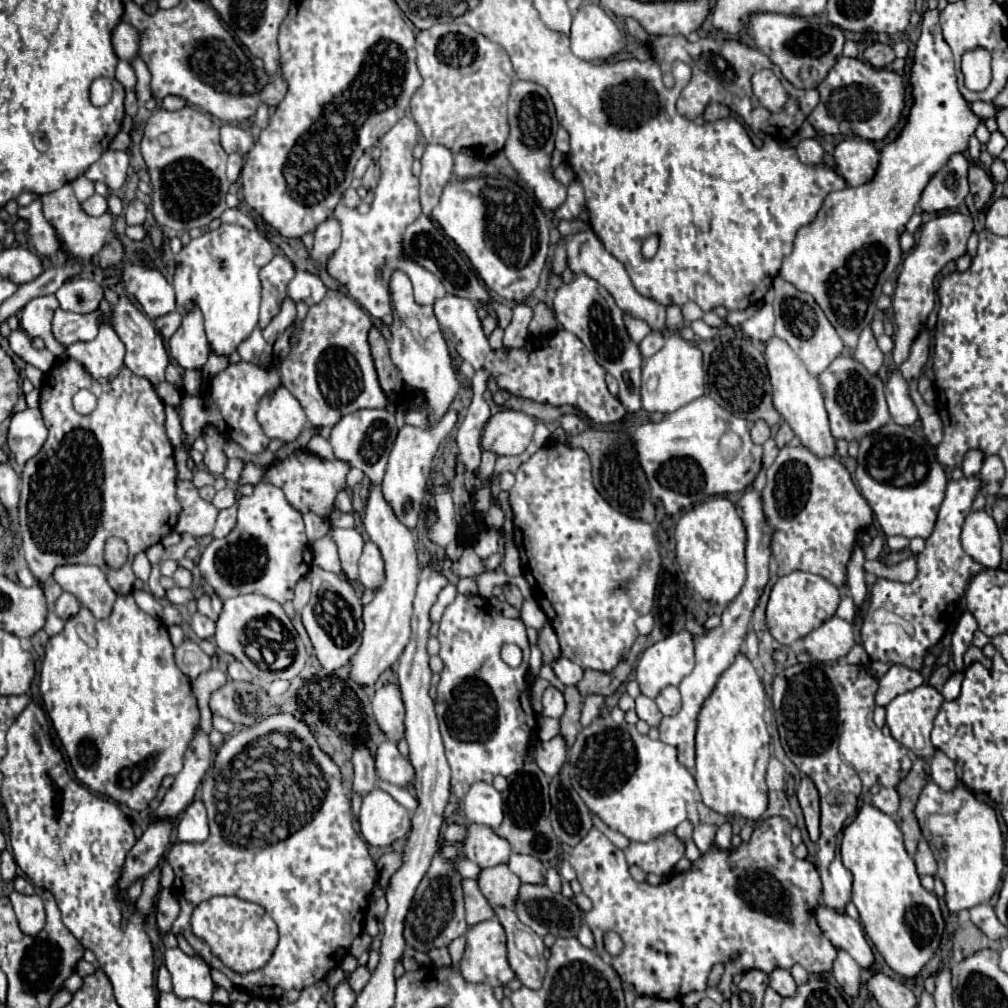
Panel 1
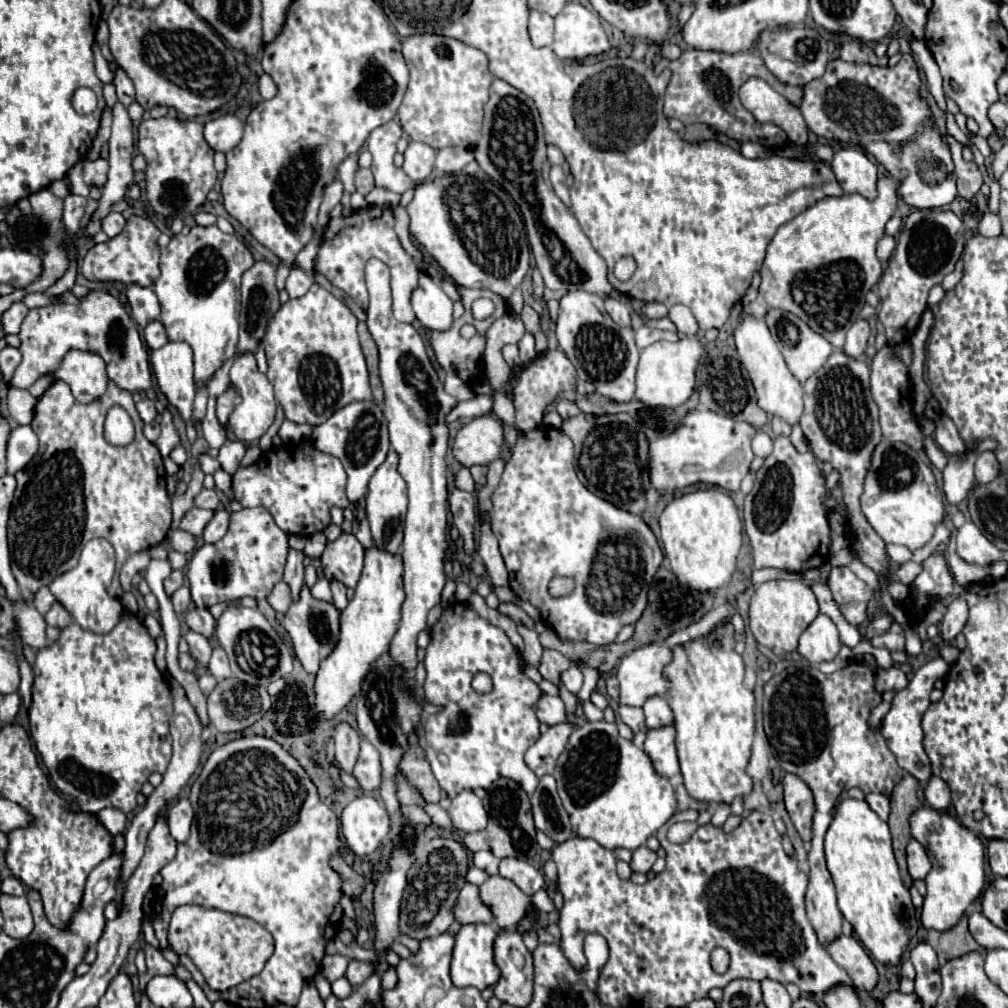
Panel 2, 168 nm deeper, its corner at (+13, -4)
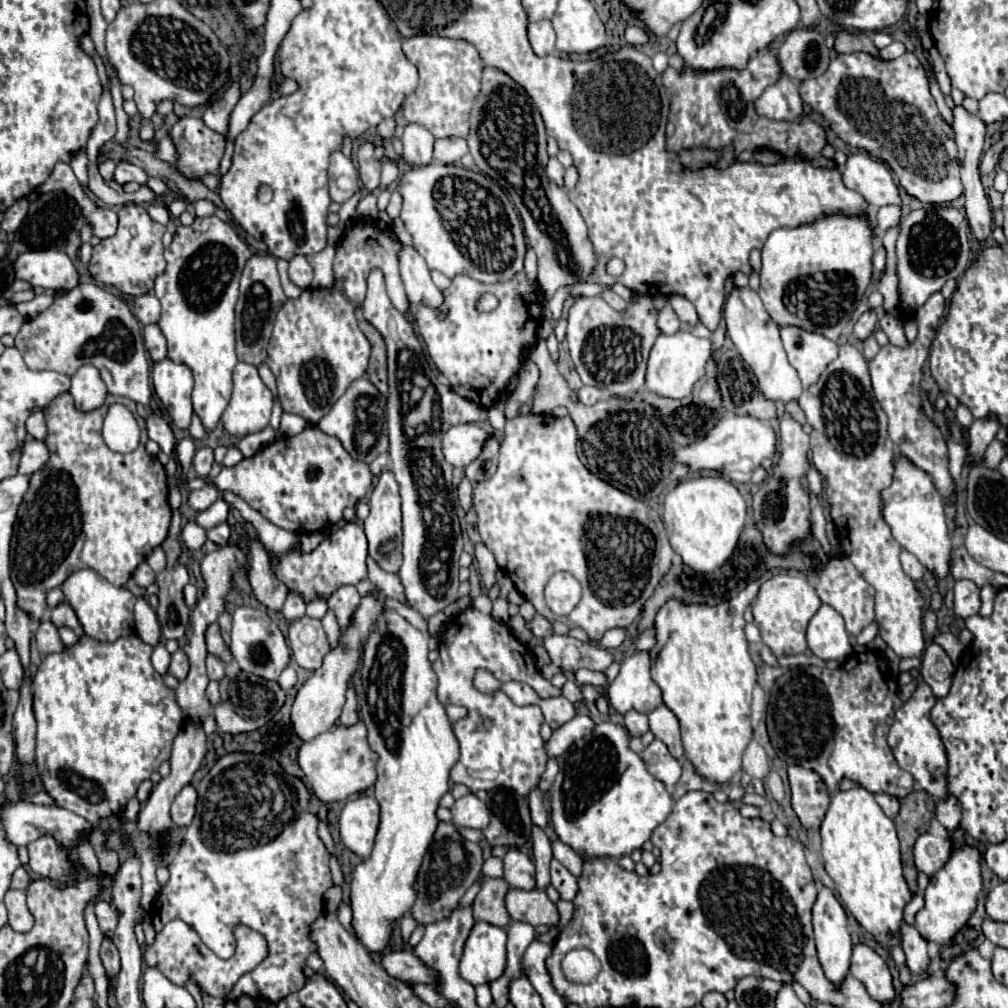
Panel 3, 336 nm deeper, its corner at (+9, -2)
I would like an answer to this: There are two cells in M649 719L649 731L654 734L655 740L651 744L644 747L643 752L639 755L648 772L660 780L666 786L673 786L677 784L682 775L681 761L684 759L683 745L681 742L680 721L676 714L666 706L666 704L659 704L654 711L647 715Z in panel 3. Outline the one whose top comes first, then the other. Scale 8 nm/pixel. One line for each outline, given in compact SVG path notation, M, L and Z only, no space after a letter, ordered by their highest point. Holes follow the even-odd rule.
M659 704L647 716L649 731L654 734L657 740L666 744L672 756L675 756L677 760L683 760L684 751L681 742L680 721L678 721L676 714L666 704Z
M655 739L651 744L644 747L639 756L644 760L648 772L654 778L657 778L666 786L675 787L682 775L682 760L677 760L675 756L672 756L666 744Z

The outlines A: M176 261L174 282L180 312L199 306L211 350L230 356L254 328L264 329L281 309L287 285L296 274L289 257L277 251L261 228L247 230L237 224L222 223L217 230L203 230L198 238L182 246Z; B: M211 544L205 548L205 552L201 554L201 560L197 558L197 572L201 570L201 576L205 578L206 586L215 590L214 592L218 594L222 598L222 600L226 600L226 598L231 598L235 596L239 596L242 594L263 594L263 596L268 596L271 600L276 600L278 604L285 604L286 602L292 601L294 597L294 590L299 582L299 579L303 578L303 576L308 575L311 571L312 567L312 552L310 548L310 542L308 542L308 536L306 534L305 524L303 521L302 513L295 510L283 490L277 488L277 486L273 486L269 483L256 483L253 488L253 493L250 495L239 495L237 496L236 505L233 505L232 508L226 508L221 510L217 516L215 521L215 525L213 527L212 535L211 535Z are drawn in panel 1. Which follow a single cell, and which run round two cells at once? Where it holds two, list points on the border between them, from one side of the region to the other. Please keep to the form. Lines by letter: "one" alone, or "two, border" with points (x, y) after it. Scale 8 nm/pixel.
A: two, border (276, 252), (258, 272), (261, 285), (258, 324)
B: two, border (236, 504), (235, 523), (232, 528), (223, 537), (211, 538)

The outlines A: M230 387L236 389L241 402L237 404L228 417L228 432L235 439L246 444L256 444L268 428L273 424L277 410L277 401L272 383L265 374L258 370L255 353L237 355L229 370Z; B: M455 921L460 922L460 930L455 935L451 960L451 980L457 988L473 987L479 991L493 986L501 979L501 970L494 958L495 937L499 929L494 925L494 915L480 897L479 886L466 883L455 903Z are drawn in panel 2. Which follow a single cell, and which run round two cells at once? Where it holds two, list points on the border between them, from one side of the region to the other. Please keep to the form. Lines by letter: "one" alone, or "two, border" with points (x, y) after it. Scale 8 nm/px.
A: one
B: two, border (493, 923), (472, 922), (461, 925)

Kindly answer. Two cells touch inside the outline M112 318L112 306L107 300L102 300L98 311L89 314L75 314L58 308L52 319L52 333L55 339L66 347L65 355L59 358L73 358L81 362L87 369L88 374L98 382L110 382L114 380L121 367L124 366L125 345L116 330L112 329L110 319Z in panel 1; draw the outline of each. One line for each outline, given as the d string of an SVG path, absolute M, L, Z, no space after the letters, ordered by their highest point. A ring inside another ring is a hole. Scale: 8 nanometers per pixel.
M102 300L98 309L98 333L90 342L75 342L66 347L65 355L59 358L73 358L81 362L88 374L98 382L114 380L121 367L124 366L125 345L116 330L112 329L112 306Z
M58 308L52 319L52 333L65 347L75 342L90 342L98 333L98 315L98 311L75 314Z

